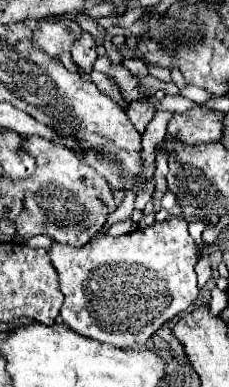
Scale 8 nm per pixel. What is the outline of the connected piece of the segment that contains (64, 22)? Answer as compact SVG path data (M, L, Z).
M60 19L60 21L38 21L38 27L32 31L32 45L46 53L52 59L58 59L62 53L70 51L74 41L82 35L82 27L76 19Z

